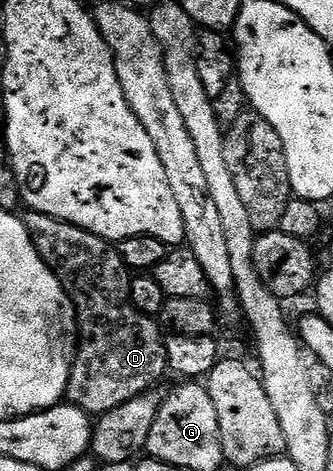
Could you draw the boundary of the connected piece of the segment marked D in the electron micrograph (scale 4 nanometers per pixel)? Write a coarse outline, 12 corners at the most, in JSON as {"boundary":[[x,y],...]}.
{"boundary":[[23,218],[80,338],[65,399],[91,417],[154,390],[166,336],[110,240]]}

